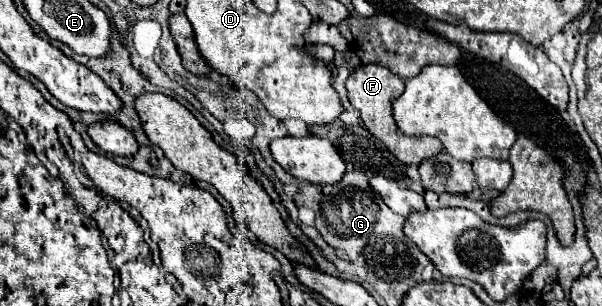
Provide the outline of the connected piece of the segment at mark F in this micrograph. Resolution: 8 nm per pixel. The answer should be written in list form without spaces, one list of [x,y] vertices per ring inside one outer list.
[[[366,64],[360,66],[358,70],[354,70],[346,82],[346,90],[348,90],[348,100],[350,104],[360,110],[360,118],[364,122],[364,126],[378,138],[382,140],[388,150],[404,164],[414,164],[418,166],[424,158],[430,158],[434,154],[438,154],[442,150],[442,142],[438,138],[432,136],[408,136],[402,134],[400,128],[396,128],[394,116],[392,116],[392,102],[404,92],[404,78],[396,76],[390,68],[384,66],[376,66],[376,64]]]

